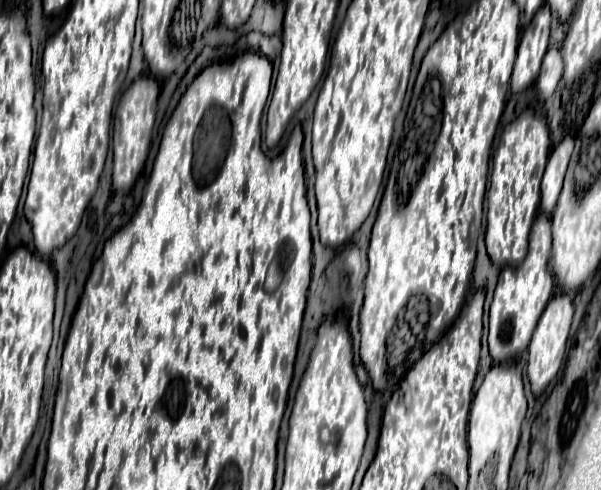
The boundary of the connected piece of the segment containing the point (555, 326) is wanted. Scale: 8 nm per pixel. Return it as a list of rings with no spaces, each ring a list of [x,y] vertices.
[[[556,294],[548,306],[544,308],[538,324],[536,324],[536,330],[532,334],[532,340],[530,340],[530,346],[528,346],[528,378],[530,378],[530,384],[532,384],[532,392],[538,396],[548,384],[550,380],[556,378],[560,366],[562,366],[562,360],[564,360],[564,352],[566,352],[566,342],[568,342],[568,332],[570,332],[570,324],[572,324],[572,314],[574,314],[574,308],[572,308],[572,296],[570,294]]]

